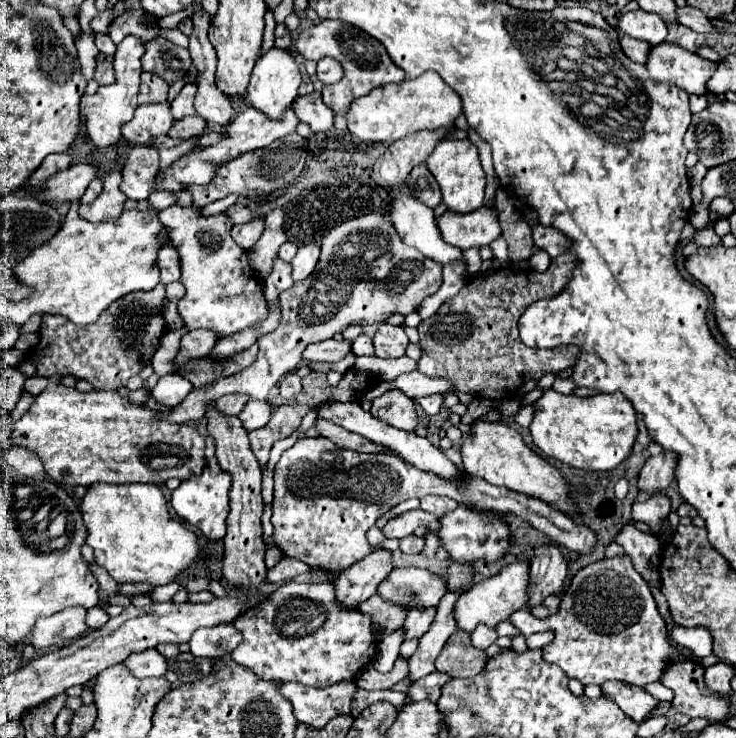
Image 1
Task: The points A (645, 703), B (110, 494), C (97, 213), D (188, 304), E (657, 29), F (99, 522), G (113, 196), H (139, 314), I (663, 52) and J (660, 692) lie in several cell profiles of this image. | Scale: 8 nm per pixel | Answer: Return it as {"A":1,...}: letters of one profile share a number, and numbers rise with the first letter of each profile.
{"A":1,"B":2,"C":3,"D":4,"E":5,"F":2,"G":3,"H":6,"I":7,"J":8}

